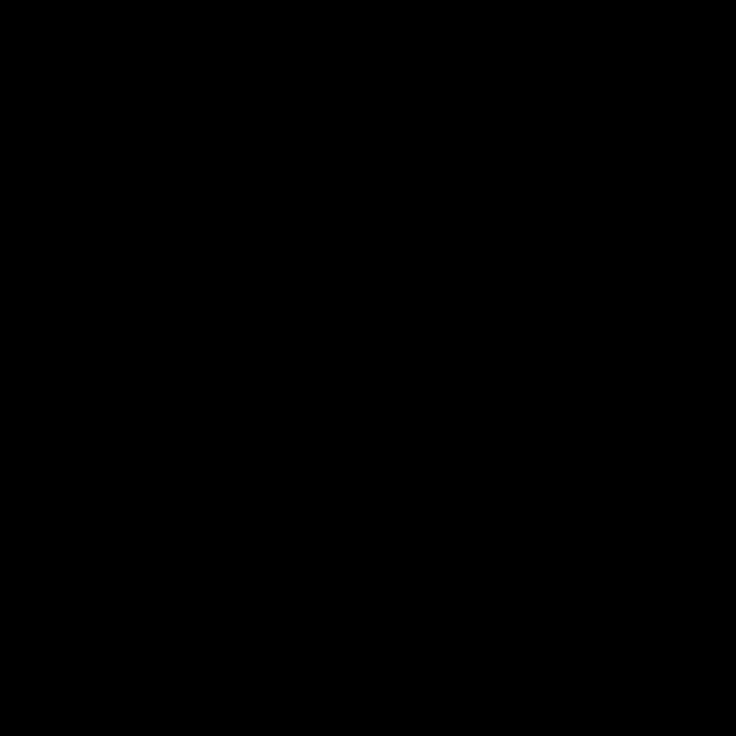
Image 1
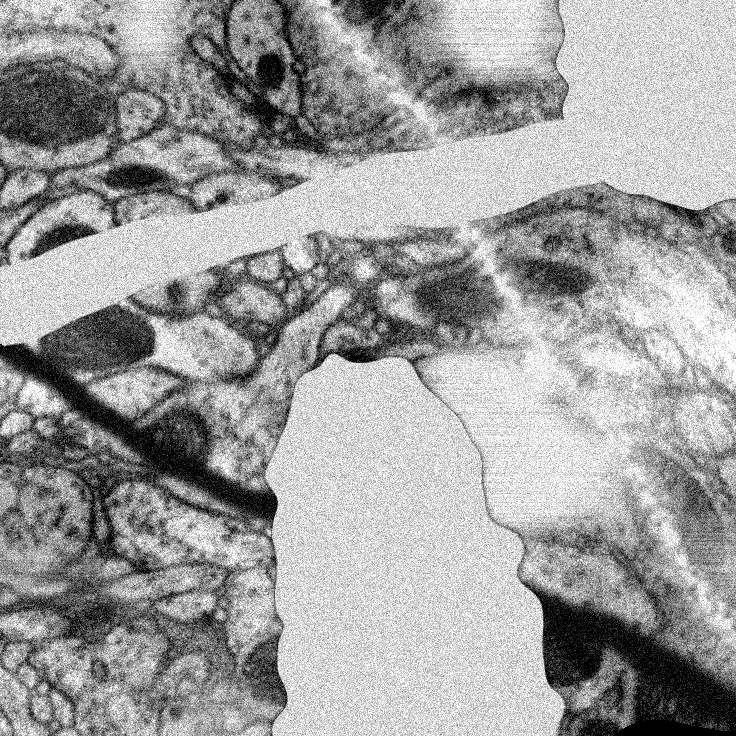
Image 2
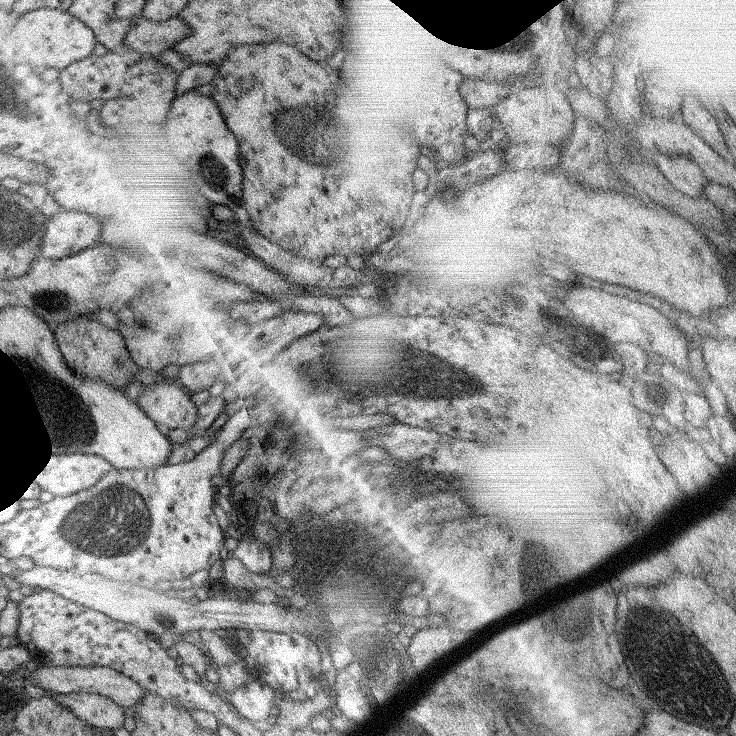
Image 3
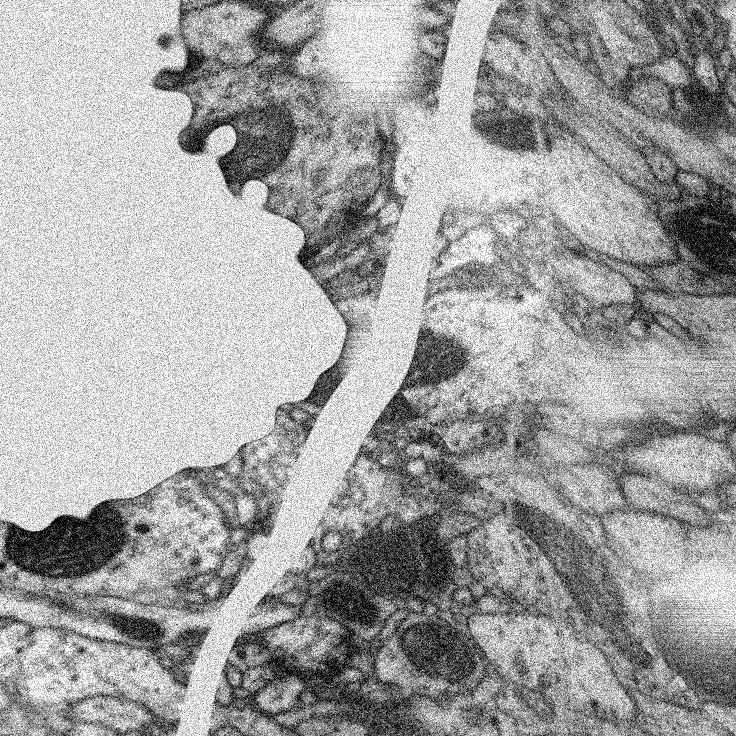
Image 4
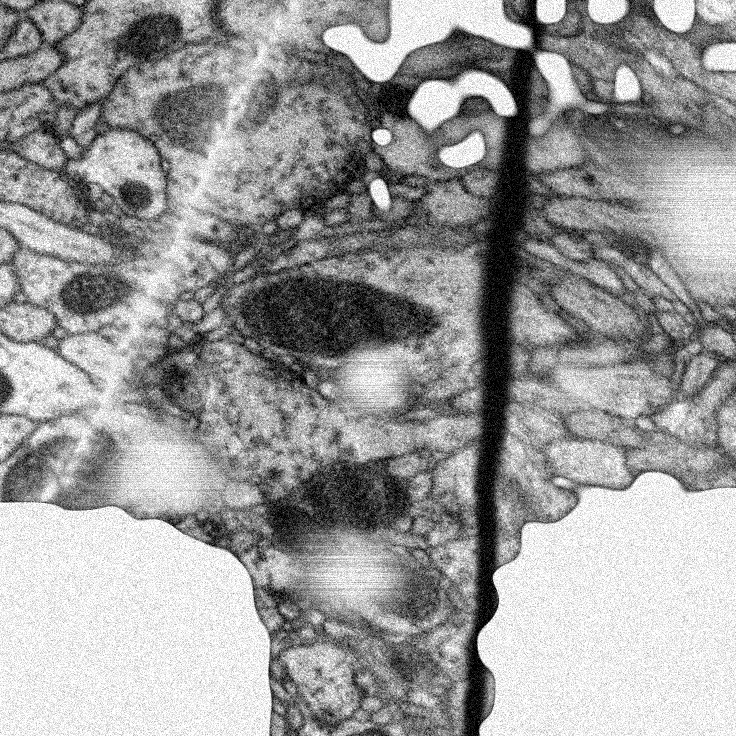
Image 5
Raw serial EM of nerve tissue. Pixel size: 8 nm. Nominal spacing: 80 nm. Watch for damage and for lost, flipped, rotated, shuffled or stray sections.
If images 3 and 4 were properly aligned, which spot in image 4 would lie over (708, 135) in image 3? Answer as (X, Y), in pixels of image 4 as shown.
(697, 131)

